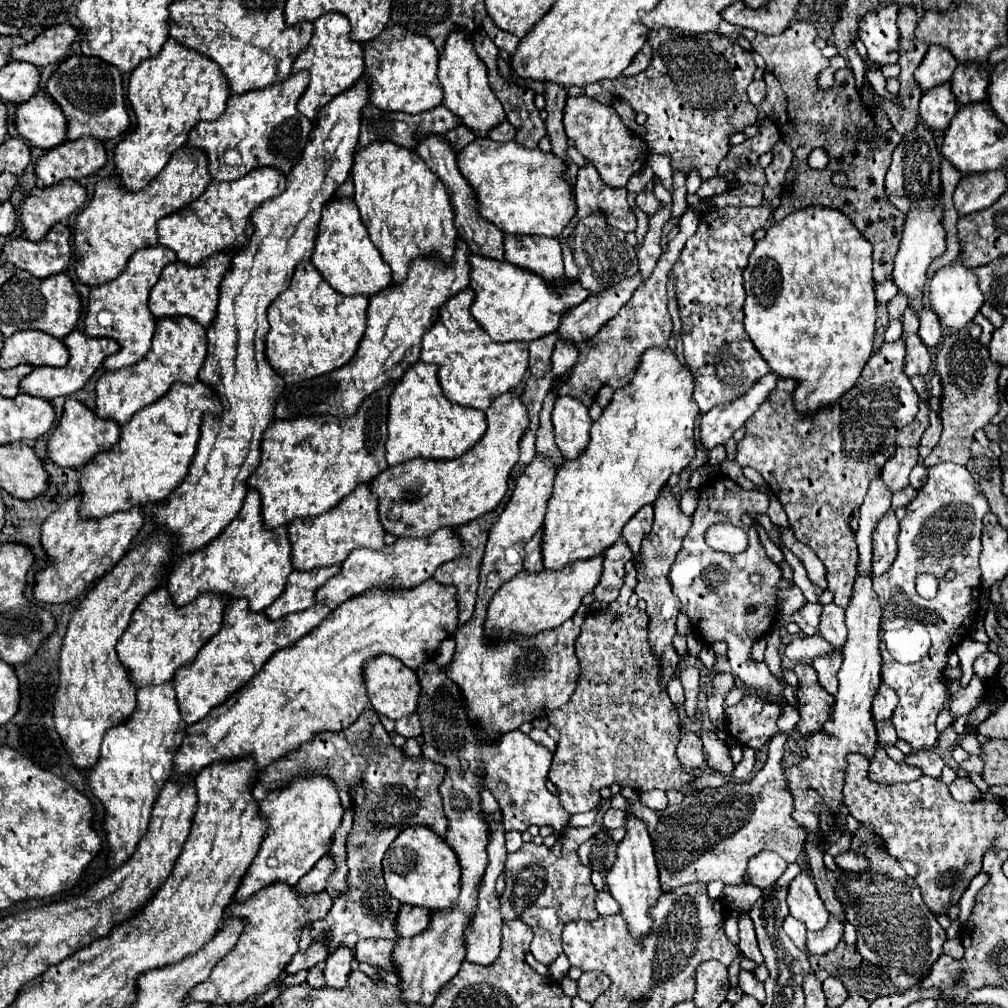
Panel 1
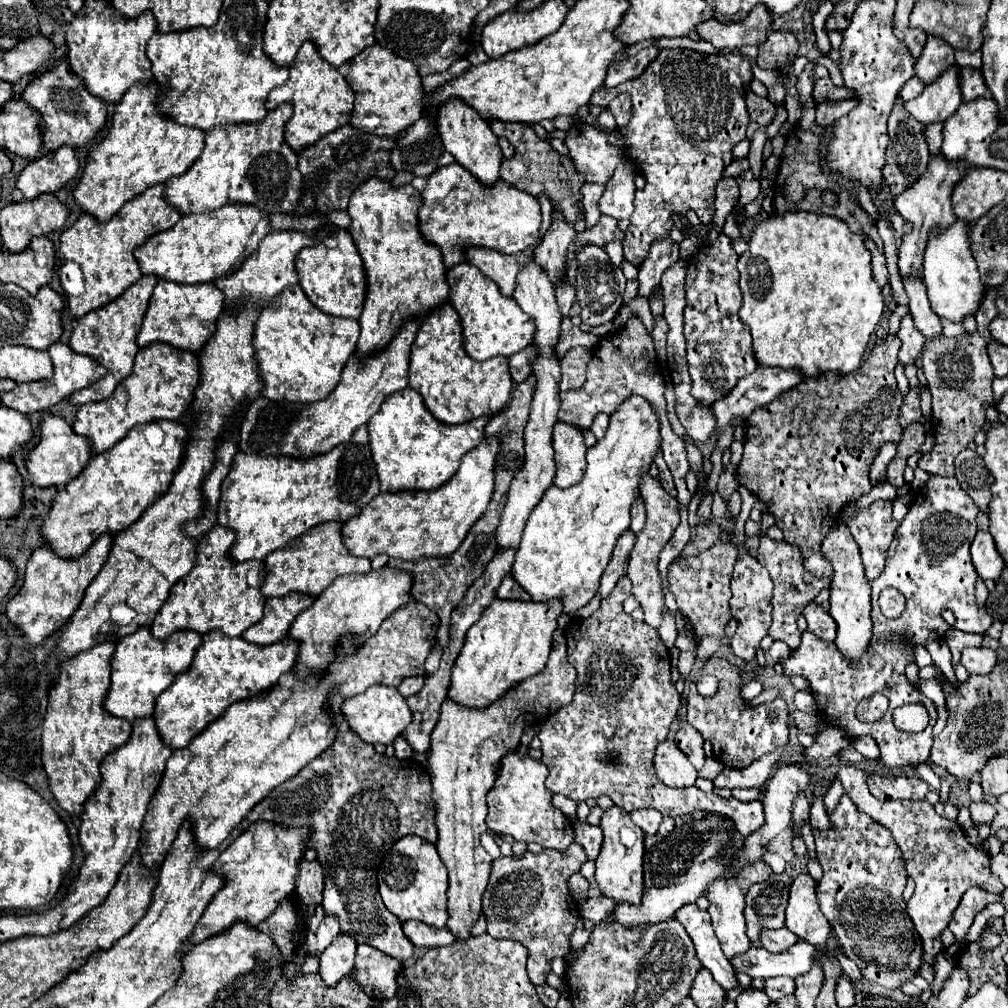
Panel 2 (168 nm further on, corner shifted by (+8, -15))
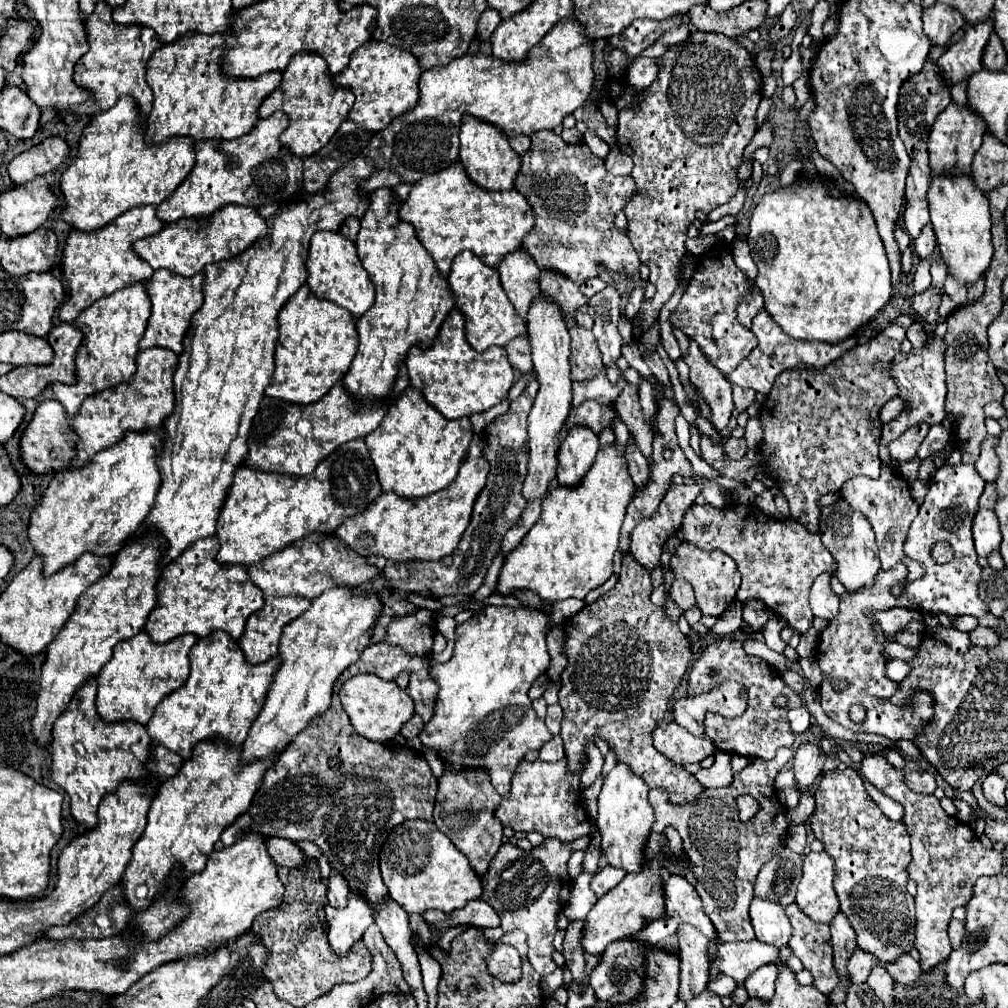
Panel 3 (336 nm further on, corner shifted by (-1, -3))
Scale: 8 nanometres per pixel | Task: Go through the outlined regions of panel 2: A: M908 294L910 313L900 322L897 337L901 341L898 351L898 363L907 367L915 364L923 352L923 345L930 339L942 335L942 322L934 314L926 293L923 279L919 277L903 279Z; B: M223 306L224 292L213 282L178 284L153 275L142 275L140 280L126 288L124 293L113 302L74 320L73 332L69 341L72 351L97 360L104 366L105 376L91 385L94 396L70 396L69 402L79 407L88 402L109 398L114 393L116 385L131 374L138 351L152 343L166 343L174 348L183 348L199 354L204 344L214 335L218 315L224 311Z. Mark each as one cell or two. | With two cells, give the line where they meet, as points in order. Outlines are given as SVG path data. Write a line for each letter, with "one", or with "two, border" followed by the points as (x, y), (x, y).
A: two, border (910, 313), (909, 315), (915, 327), (927, 340)
B: two, border (159, 279), (153, 287), (147, 308), (137, 331), (135, 342), (140, 349)

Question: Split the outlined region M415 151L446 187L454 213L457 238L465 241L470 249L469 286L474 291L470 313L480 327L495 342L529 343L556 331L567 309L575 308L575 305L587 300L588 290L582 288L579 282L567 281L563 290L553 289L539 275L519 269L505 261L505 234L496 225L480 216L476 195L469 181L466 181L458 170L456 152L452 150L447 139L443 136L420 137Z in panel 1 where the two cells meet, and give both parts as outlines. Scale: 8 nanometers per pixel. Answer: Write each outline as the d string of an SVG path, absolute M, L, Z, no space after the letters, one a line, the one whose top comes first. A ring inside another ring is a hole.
M423 136L419 138L416 153L420 155L431 172L444 184L450 199L450 206L454 213L454 227L458 233L457 238L465 241L471 253L489 257L489 259L505 260L504 238L505 234L496 225L480 216L478 211L478 200L469 181L464 179L458 170L456 152L450 147L448 140L443 136Z
M471 253L468 256L469 286L474 291L470 313L495 342L532 342L556 331L567 309L587 300L588 290L580 283L569 283L563 290L553 289L544 278L519 269L508 261L498 261Z

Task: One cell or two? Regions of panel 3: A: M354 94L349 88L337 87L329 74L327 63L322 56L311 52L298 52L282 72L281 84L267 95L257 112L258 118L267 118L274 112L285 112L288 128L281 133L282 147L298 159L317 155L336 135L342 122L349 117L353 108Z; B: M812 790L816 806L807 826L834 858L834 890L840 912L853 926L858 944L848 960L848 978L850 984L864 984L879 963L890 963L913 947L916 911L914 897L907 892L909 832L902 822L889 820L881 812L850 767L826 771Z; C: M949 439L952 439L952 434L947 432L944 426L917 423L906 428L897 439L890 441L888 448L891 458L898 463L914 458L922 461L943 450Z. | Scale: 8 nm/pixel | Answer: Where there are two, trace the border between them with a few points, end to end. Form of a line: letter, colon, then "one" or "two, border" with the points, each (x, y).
A: one
B: two, border (858, 947), (874, 955), (880, 962)
C: two, border (930, 426), (916, 449), (915, 457)

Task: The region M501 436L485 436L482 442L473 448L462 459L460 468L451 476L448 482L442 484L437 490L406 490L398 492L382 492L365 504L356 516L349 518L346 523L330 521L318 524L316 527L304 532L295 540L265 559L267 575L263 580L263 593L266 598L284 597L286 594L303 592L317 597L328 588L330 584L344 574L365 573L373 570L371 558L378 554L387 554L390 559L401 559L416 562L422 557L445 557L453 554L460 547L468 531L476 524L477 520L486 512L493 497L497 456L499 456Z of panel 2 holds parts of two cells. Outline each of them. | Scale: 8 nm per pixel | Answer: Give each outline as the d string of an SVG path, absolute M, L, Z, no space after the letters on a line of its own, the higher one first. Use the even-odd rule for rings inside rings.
M485 436L482 442L473 448L462 459L460 468L451 476L448 482L437 490L406 490L398 492L382 492L365 504L356 516L343 523L342 534L344 544L354 556L374 558L378 554L387 554L390 559L401 559L416 562L422 557L445 557L453 554L460 547L468 531L486 512L493 497L497 456L499 456L501 436Z
M342 521L320 523L295 540L290 541L288 545L269 554L265 559L268 573L262 582L264 596L267 599L284 597L295 591L317 597L332 584L337 576L373 570L369 558L354 556L348 550L344 544L342 528Z

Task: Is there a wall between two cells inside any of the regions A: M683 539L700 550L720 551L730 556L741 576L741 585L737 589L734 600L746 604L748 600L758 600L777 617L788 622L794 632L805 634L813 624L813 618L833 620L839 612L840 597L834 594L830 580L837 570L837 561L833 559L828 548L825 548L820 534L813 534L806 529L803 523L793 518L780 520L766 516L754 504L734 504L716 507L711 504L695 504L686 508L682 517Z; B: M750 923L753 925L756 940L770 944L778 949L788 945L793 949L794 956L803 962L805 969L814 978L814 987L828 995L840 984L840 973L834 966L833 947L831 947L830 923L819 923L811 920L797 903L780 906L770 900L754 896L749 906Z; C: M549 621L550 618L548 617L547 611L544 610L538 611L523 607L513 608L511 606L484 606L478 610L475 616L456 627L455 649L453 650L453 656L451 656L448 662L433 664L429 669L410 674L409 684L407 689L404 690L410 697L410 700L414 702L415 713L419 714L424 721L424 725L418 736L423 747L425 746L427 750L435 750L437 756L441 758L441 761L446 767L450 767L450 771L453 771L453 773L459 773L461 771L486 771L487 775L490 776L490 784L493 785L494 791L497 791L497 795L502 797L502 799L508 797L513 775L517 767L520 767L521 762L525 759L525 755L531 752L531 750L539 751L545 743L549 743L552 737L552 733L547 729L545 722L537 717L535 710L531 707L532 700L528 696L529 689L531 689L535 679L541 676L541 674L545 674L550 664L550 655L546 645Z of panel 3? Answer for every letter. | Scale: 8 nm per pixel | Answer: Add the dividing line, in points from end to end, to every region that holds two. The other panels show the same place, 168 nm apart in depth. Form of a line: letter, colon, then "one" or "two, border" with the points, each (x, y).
A: two, border (832, 575), (828, 571), (823, 571), (810, 585), (808, 604), (810, 610), (816, 616)
B: two, border (784, 907), (784, 914), (792, 928), (788, 937), (788, 944)
C: two, border (428, 669), (428, 675), (436, 684), (437, 690), (432, 712), (429, 718), (424, 721)

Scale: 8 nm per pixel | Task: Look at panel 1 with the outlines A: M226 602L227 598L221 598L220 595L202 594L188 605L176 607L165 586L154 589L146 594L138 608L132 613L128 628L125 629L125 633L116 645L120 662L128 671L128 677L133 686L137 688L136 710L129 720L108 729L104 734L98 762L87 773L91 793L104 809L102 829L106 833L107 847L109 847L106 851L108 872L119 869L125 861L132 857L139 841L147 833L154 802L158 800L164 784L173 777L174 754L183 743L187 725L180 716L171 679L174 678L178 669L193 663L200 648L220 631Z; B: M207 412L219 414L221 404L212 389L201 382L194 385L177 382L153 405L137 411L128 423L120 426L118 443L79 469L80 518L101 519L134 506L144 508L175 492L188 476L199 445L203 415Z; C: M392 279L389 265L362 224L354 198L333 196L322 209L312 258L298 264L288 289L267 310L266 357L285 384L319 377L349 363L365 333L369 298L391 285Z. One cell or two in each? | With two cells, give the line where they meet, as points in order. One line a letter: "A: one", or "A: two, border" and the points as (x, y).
A: two, border (171, 680), (154, 684), (137, 688)
B: one
C: two, border (308, 261), (341, 294), (363, 294), (368, 298)

